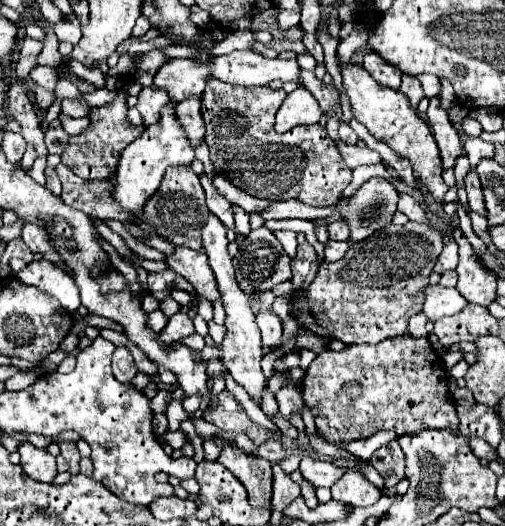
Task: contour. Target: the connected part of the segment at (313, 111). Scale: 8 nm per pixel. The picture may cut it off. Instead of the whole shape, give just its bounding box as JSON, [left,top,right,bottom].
[276,88,322,134]

